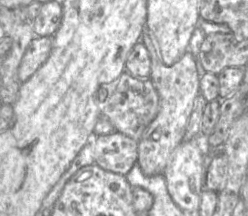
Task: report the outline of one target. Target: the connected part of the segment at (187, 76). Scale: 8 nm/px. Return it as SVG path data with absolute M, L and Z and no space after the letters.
M145 26L142 31L142 42L149 51L151 60L150 79L159 96L159 108L156 116L150 122L138 141L137 162L142 172L147 176L163 174L165 167L176 149L183 141L186 126L193 110L197 95L200 93L196 62L190 51L173 65L164 64L158 41L155 35Z

